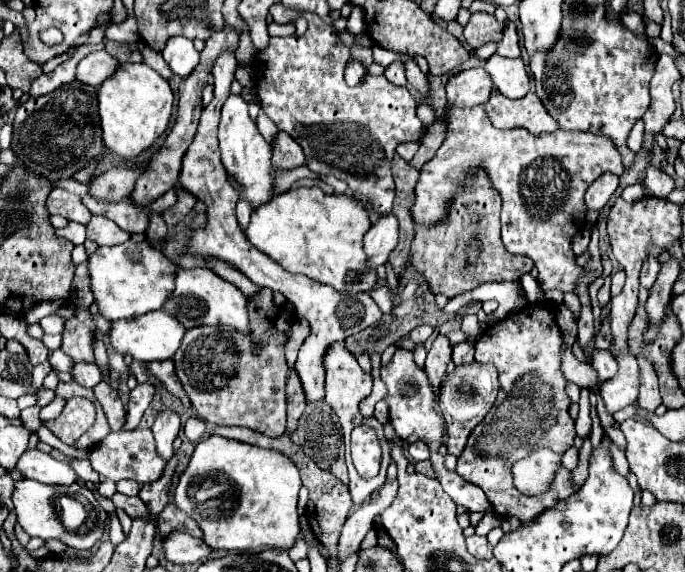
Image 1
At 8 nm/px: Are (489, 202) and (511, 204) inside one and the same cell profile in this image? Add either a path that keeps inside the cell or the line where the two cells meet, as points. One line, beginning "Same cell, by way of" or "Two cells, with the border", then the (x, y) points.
Two cells, with the border (486, 175), (487, 178), (490, 180), (491, 186), (494, 187), (495, 190), (497, 190), (502, 199), (502, 208), (500, 213), (501, 231)

